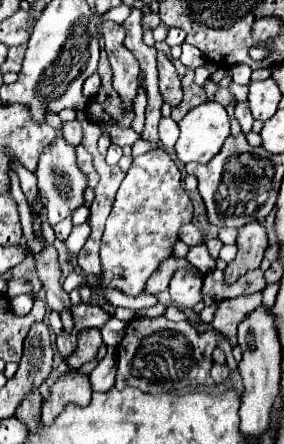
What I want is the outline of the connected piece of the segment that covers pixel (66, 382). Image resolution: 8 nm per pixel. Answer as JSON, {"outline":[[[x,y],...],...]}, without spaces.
{"outline":[[[78,370],[62,376],[52,388],[50,398],[42,404],[42,424],[50,426],[54,418],[66,408],[66,404],[88,404],[92,388],[88,376],[82,376]]]}

